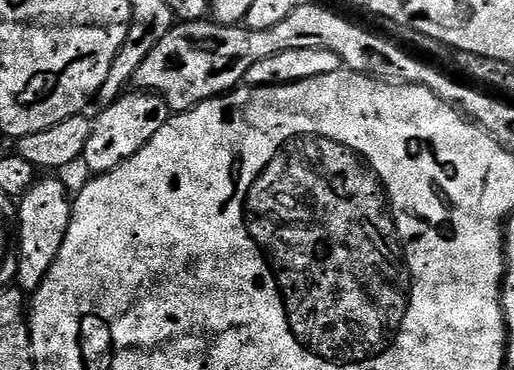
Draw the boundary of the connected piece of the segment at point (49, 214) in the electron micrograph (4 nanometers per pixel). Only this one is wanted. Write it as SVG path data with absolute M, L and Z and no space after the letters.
M37 179L25 196L19 197L18 215L20 218L20 261L16 284L21 292L31 294L42 286L50 266L62 250L62 242L72 221L73 197L68 196L68 188L60 180Z

